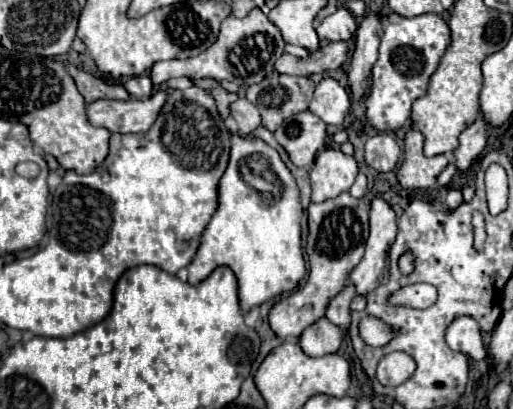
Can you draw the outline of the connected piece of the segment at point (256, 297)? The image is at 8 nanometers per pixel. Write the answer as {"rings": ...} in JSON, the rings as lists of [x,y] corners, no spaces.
{"rings":[[[231,135],[229,165],[217,187],[217,211],[207,223],[199,249],[187,267],[189,283],[201,283],[221,265],[231,267],[239,281],[243,311],[295,289],[307,273],[301,251],[301,211],[295,177],[279,153],[263,139]]]}

